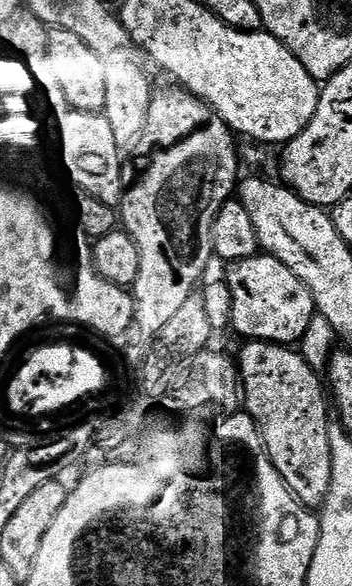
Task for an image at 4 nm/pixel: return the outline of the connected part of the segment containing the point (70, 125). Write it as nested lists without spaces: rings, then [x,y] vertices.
[[[68,108],[67,114],[59,119],[59,157],[63,160],[63,169],[71,176],[76,190],[101,199],[101,203],[118,206],[123,200],[125,177],[123,181],[123,161],[117,139],[113,139],[113,127],[102,113],[77,111]]]

